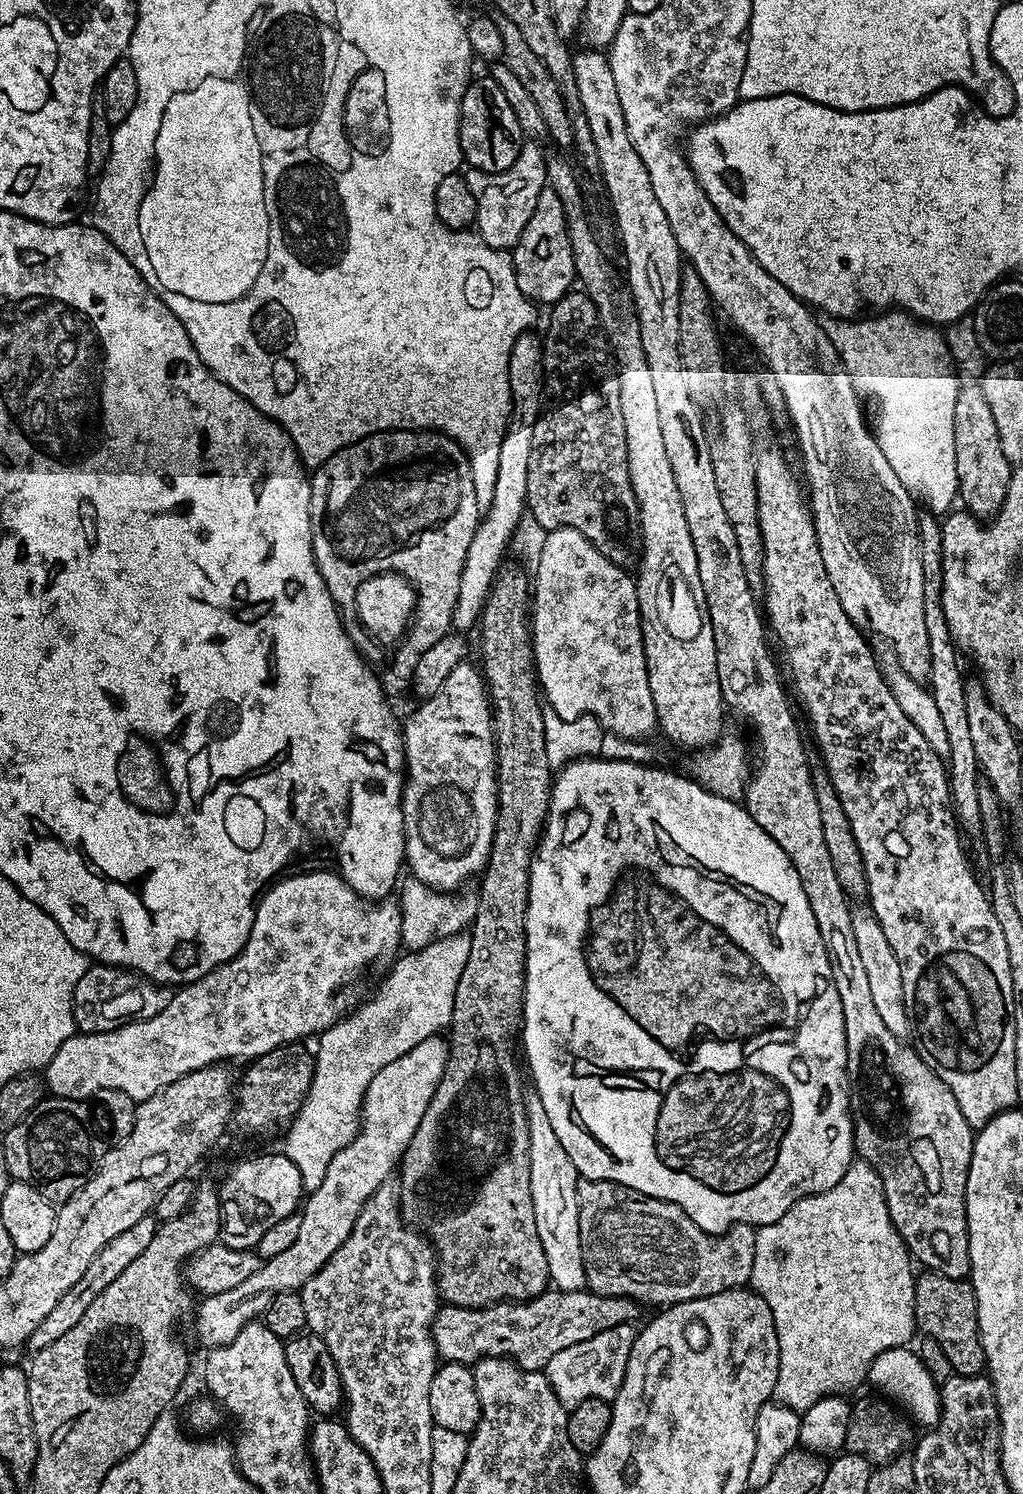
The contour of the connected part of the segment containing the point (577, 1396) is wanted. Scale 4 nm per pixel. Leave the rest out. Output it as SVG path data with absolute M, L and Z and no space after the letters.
M632 1324L614 1326L554 1354L544 1373L565 1409L571 1411L579 1400L585 1401L588 1397L600 1397L609 1402L615 1400L625 1380L626 1363L629 1362L636 1334L637 1329Z

